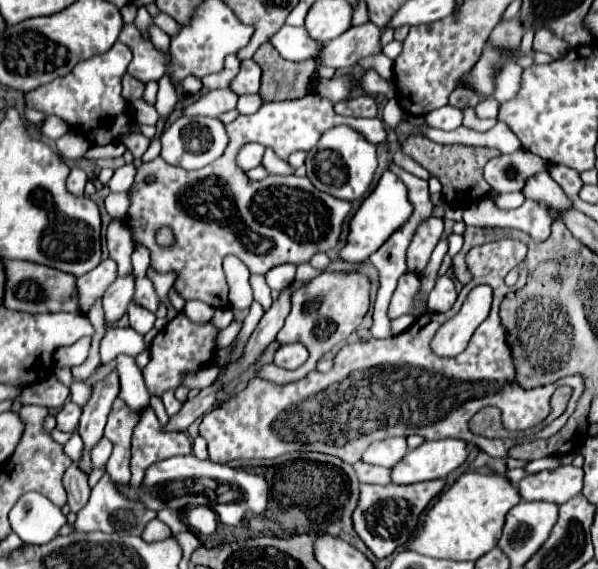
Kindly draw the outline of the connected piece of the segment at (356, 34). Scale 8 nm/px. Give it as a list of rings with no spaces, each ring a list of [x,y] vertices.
[[[366,22],[362,26],[352,26],[338,38],[330,40],[324,50],[322,58],[332,68],[352,68],[362,58],[382,54],[382,28]]]

